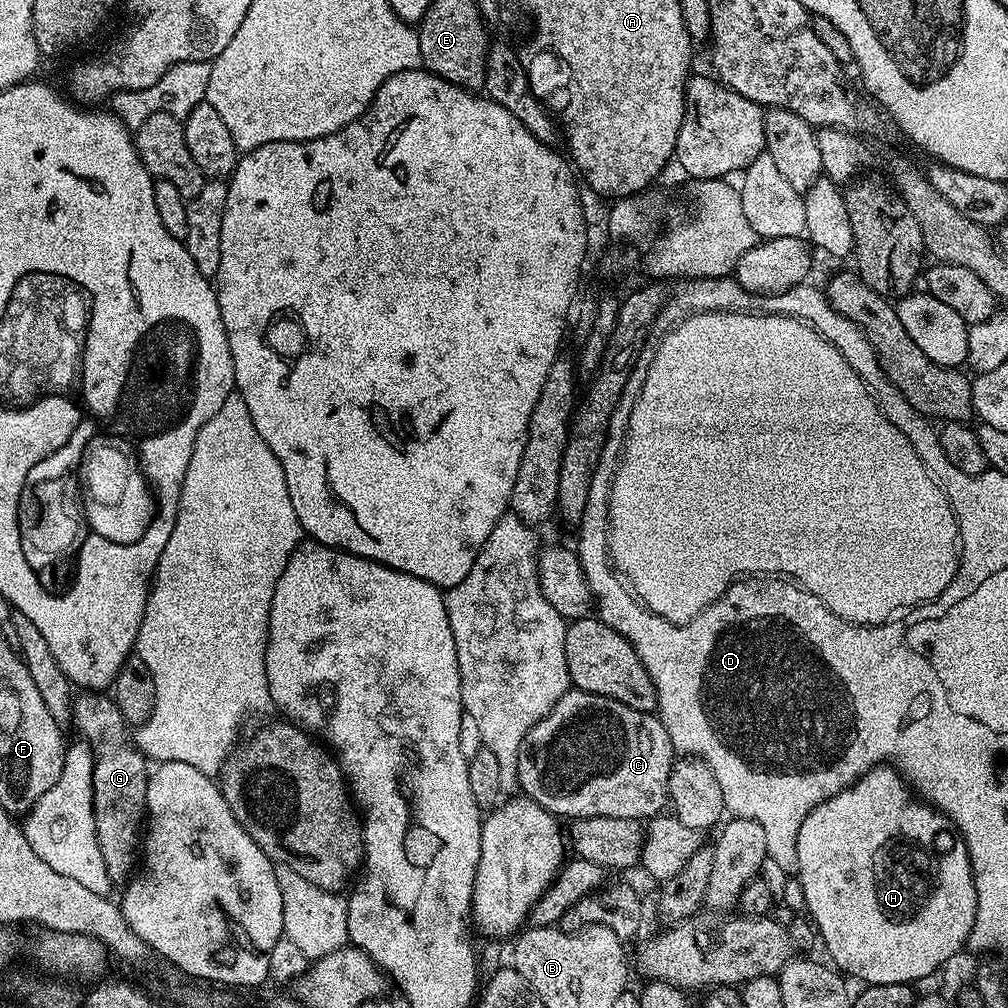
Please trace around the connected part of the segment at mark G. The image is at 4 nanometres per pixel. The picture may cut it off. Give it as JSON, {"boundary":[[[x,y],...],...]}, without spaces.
{"boundary":[[[77,695],[74,700],[74,728],[91,744],[96,757],[92,775],[92,805],[98,846],[102,850],[108,876],[113,882],[127,881],[138,864],[138,837],[148,807],[146,790],[150,775],[149,761],[139,748],[130,743],[129,725],[111,695]]]}

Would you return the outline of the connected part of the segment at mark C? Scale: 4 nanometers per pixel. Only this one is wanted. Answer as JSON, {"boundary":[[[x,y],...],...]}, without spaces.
{"boundary":[[[572,688],[558,698],[551,712],[536,724],[535,731],[544,732],[547,728],[552,735],[552,745],[548,748],[548,757],[540,772],[532,768],[531,747],[521,748],[518,758],[518,785],[522,786],[523,795],[538,802],[540,808],[545,808],[557,818],[609,816],[641,822],[665,811],[669,803],[668,783],[674,763],[674,749],[659,715],[634,710],[617,700]]]}

